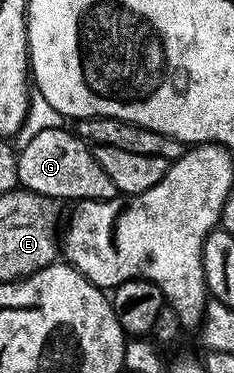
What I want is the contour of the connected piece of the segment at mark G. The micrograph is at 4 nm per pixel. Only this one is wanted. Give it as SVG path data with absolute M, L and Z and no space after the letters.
M64 126L43 130L19 149L16 157L16 179L19 187L43 196L52 196L57 202L109 201L118 196L114 182L110 182L106 170L98 166L95 151L88 141L81 140L75 131Z

